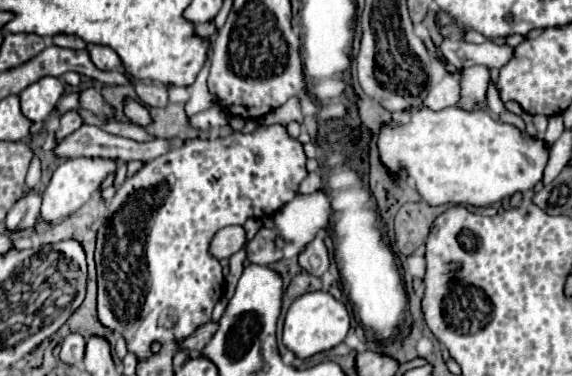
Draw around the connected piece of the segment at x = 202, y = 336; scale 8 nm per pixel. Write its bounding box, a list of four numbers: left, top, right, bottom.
[184,323,218,353]

